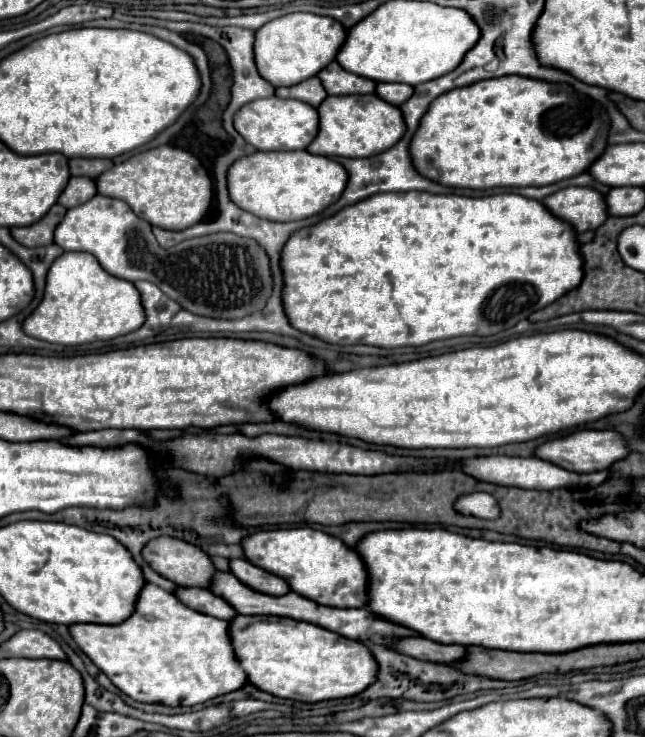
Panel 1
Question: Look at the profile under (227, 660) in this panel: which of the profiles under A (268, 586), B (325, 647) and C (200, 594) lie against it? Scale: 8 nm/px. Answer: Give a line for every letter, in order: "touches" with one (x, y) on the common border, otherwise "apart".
A: apart
B: touches (234, 653)
C: touches (197, 610)

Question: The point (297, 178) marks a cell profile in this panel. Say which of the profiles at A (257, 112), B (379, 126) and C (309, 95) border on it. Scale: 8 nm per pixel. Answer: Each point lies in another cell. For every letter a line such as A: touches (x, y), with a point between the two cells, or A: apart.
A: touches (281, 150)
B: touches (320, 154)
C: apart

